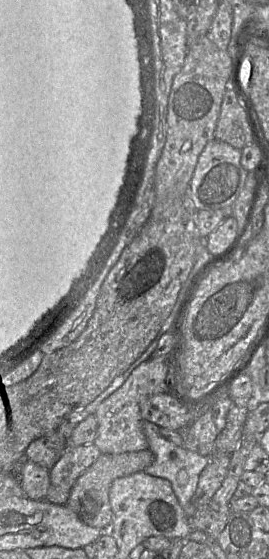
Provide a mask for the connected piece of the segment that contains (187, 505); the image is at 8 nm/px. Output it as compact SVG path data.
M143 421L143 431L148 441L148 449L153 453L154 460L143 471L151 476L167 479L187 518L191 518L196 507L192 504L192 496L197 489L199 476L210 461L210 456L202 456L183 446L177 446L166 440L159 432L159 427L149 421Z

